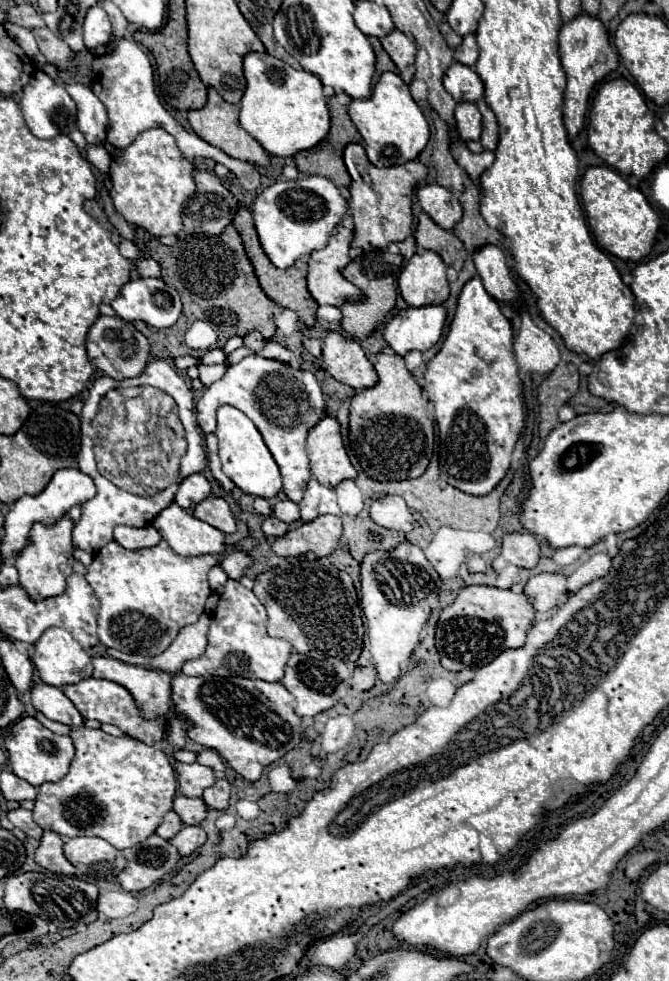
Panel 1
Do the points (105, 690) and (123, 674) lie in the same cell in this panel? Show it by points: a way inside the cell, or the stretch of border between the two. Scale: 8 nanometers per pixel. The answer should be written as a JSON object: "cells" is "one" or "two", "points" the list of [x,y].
{"cells":"two","points":[[92,676],[97,679],[113,681],[113,683],[118,683],[125,687],[133,696],[138,714],[143,719],[147,721],[163,721]]}

